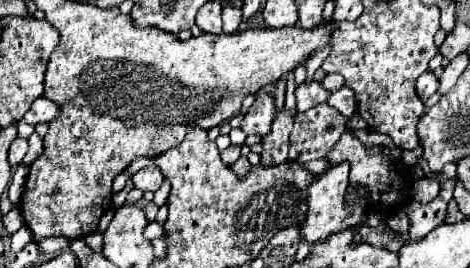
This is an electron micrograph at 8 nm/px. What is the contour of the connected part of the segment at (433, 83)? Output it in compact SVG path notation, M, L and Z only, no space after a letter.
M427 70L417 78L417 94L423 102L427 102L429 96L433 96L437 92L437 88L439 88L439 80L435 78L433 72Z

